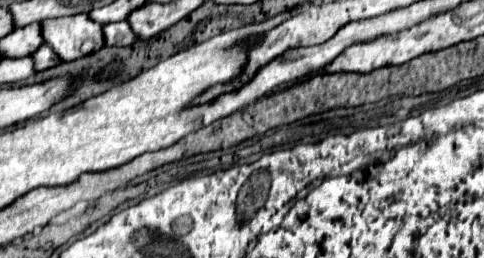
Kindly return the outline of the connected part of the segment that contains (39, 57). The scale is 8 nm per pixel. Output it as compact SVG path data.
M43 44L43 46L33 54L33 58L35 58L35 70L37 70L37 72L61 64L61 58L57 58L57 54L53 54L51 46L47 46L47 44Z

